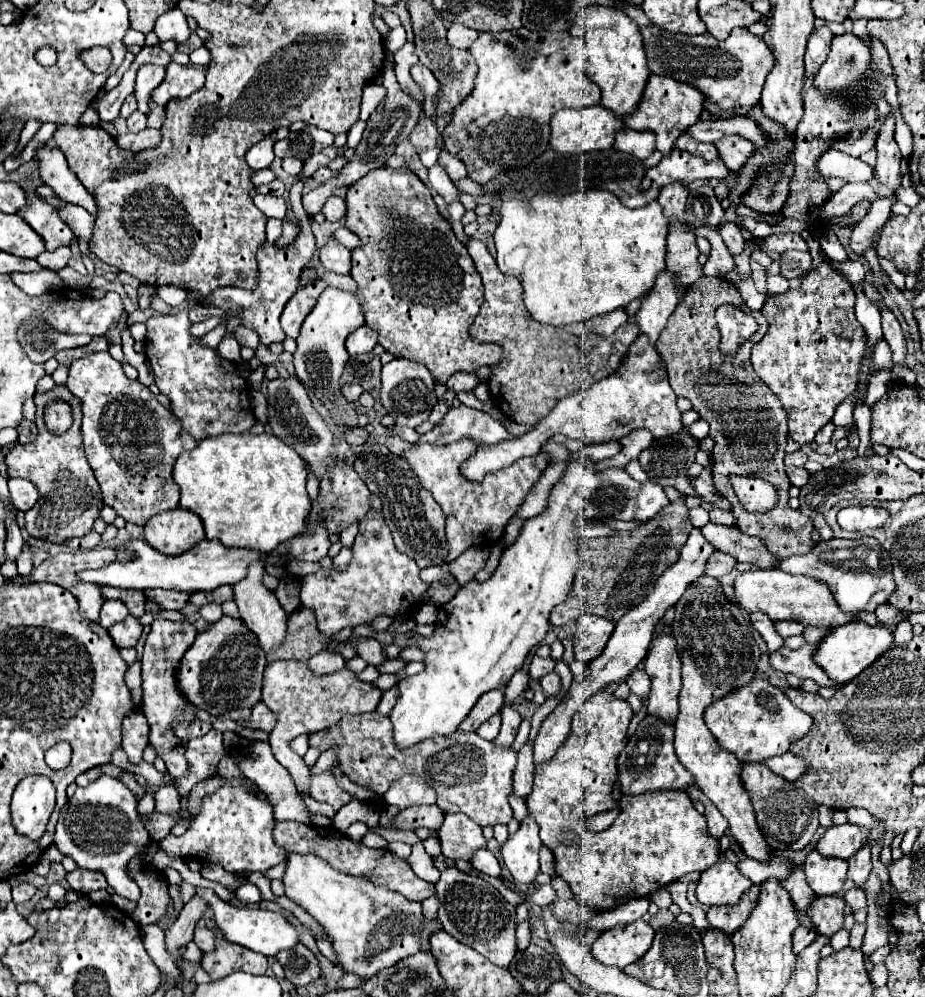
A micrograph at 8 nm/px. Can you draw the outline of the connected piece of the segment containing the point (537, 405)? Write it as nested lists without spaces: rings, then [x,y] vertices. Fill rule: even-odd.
[[[475,238],[467,240],[467,252],[483,278],[485,298],[481,310],[471,326],[471,336],[481,342],[497,342],[503,346],[503,360],[493,366],[489,380],[489,394],[493,404],[517,424],[535,426],[557,404],[557,400],[571,396],[577,390],[591,388],[595,382],[617,372],[627,348],[639,336],[637,324],[623,324],[611,338],[589,334],[579,338],[565,328],[539,324],[523,304],[523,288],[517,278],[499,272],[487,244]]]

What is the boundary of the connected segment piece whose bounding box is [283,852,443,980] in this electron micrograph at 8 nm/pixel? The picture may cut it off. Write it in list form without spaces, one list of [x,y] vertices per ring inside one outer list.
[[[287,854],[283,884],[285,896],[307,910],[323,926],[333,952],[337,954],[339,968],[363,980],[369,980],[379,970],[419,952],[421,932],[433,936],[443,928],[437,918],[431,922],[425,920],[421,902],[411,902],[399,892],[379,888],[369,878],[339,872],[313,854]]]

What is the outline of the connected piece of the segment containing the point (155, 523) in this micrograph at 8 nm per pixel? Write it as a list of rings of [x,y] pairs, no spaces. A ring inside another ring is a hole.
[[[185,508],[159,512],[145,524],[145,540],[151,548],[163,554],[181,554],[203,538],[205,532],[201,518]]]

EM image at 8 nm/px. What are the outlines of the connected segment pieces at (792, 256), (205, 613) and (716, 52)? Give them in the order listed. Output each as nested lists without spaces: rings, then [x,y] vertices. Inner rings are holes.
[[[787,250],[779,258],[779,276],[783,278],[797,278],[805,270],[811,268],[811,254],[799,250]]]
[[[209,602],[209,604],[205,604],[205,606],[199,608],[199,614],[201,614],[207,622],[217,622],[217,620],[223,616],[223,612],[221,612],[221,604]]]
[[[657,26],[641,28],[641,34],[649,70],[699,88],[707,96],[705,110],[721,120],[727,120],[727,116],[749,114],[761,98],[767,74],[775,66],[775,56],[763,38],[751,34],[747,28],[735,28],[723,42],[715,40],[709,32],[699,36],[683,36],[665,32]]]

